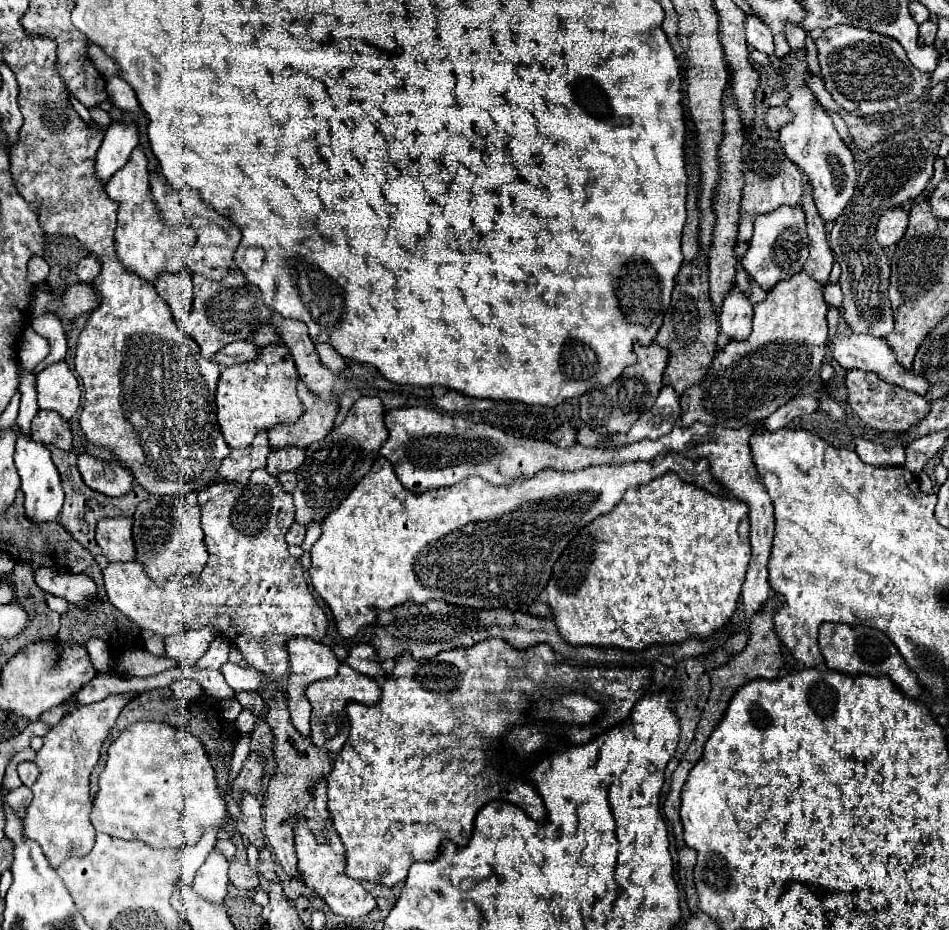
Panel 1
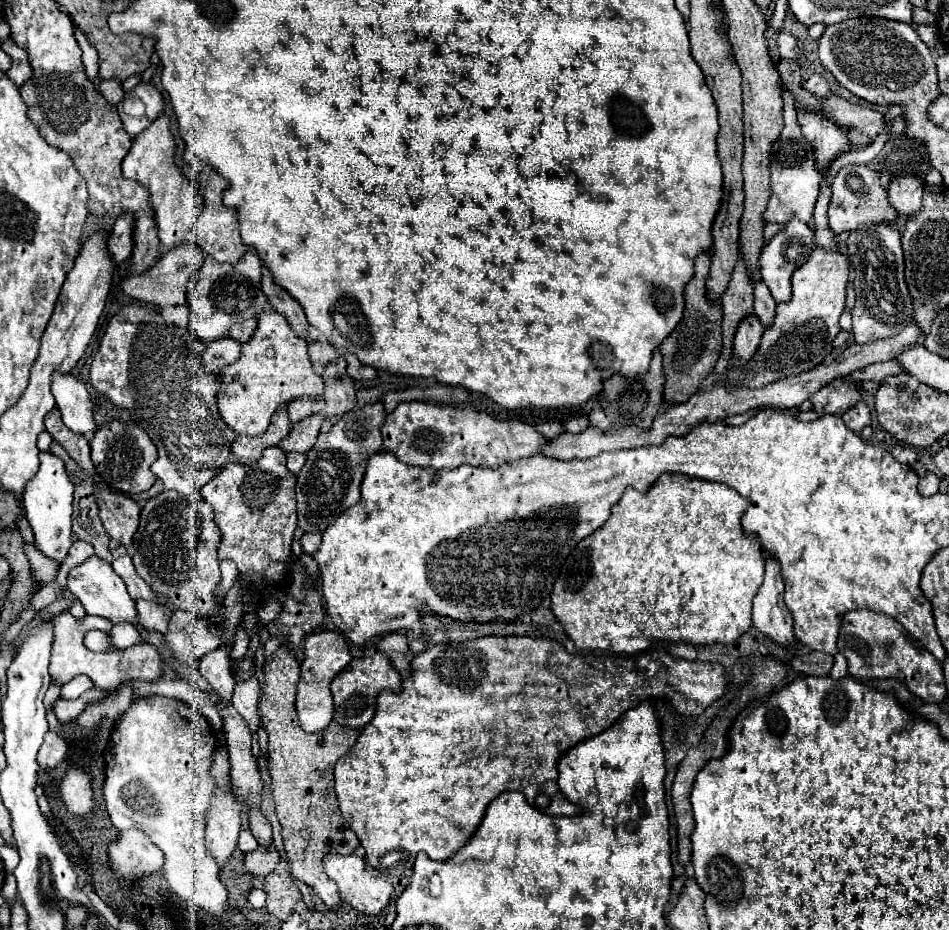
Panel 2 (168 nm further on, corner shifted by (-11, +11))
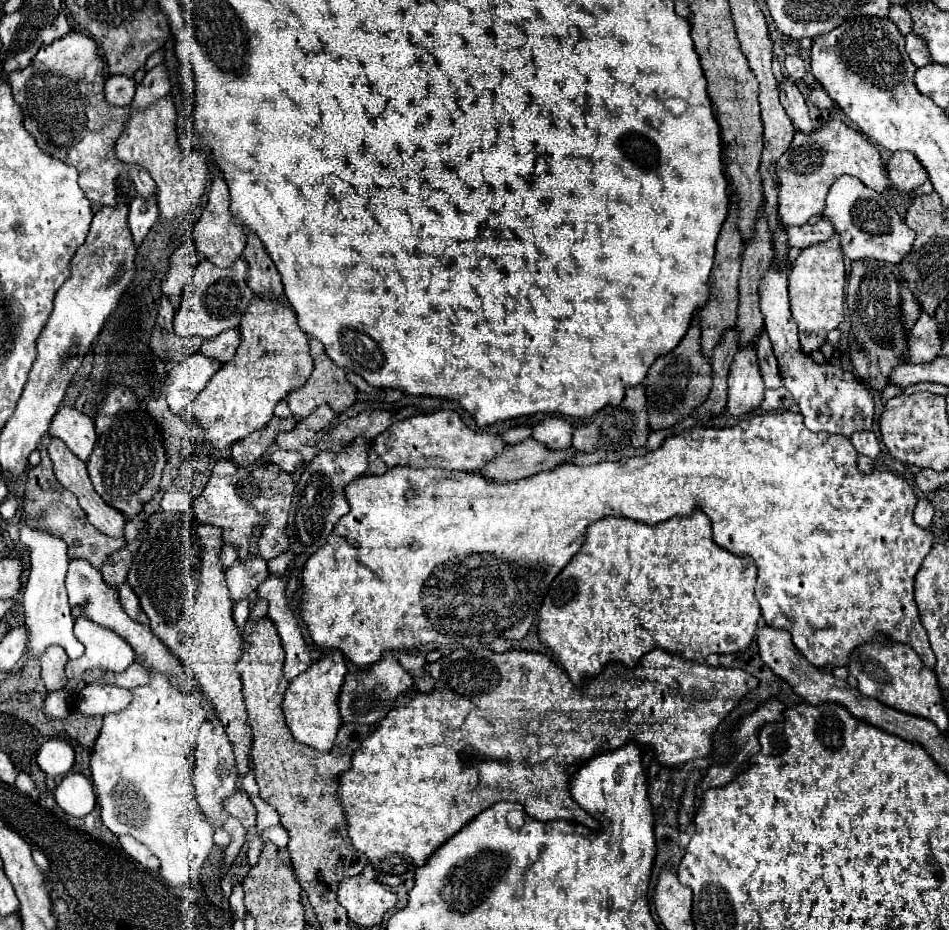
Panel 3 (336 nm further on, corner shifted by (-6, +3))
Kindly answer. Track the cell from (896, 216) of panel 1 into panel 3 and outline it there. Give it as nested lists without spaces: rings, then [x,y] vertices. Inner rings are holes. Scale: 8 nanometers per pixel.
[[[908,151],[894,153],[890,157],[886,169],[888,169],[888,177],[890,177],[892,185],[904,193],[914,191],[928,179],[928,173],[922,167],[922,163]]]

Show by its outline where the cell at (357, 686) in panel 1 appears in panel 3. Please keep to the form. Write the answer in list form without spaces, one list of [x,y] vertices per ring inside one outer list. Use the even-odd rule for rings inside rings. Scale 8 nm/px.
[[[386,655],[370,669],[348,673],[340,693],[340,715],[344,723],[366,723],[376,725],[392,709],[394,701],[402,693],[414,691],[414,679],[402,669],[396,655]]]

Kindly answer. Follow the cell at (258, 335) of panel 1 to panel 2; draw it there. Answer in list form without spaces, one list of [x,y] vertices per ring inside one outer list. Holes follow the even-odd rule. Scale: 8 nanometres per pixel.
[[[257,317],[251,319],[251,321],[241,321],[241,323],[233,325],[231,331],[229,331],[229,337],[233,337],[233,339],[245,343],[245,341],[251,339],[251,335],[255,333],[255,329],[257,329]]]

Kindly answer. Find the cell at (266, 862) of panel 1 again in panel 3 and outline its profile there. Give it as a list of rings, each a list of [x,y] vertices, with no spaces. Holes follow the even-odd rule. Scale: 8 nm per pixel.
[[[238,789],[234,791],[234,795],[230,795],[230,797],[224,801],[224,811],[226,811],[228,815],[232,815],[232,817],[238,817],[238,815],[240,815],[240,819],[256,819],[256,809],[254,809],[254,805],[252,805],[250,799],[248,799],[244,793],[240,793]]]

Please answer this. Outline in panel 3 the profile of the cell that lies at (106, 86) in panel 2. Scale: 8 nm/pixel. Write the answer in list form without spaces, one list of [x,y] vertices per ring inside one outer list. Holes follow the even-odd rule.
[[[112,75],[106,79],[106,99],[110,105],[130,105],[136,93],[136,81],[126,75]]]

